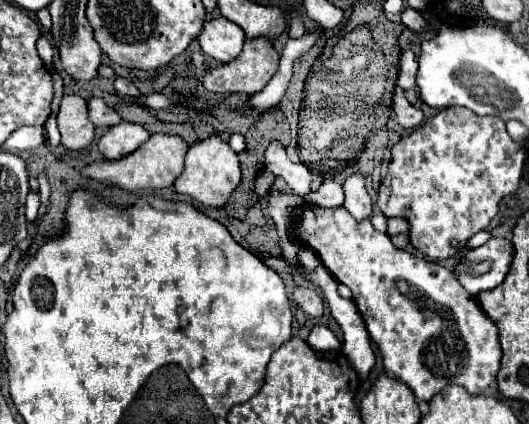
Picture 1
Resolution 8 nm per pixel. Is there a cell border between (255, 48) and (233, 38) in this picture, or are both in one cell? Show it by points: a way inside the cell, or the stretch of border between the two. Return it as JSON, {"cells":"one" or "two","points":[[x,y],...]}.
{"cells":"two","points":[[222,64],[232,62],[235,58],[237,58],[237,56],[239,56],[241,50],[243,49],[244,43],[246,42],[246,39]]}

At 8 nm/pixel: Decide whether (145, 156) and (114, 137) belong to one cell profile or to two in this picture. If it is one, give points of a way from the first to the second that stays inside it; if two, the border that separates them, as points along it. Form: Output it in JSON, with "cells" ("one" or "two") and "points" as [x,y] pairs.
{"cells":"two","points":[[105,159],[115,161],[123,156],[131,155],[133,150],[138,150],[139,146],[143,145],[143,142],[146,142],[152,135]]}

